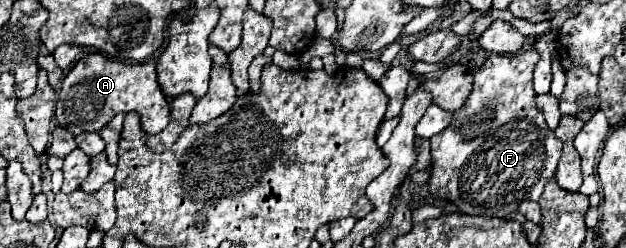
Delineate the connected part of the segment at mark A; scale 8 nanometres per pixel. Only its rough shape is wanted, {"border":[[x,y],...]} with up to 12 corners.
{"border":[[78,60],[58,92],[72,136],[136,112],[148,136],[170,122],[152,62]]}

